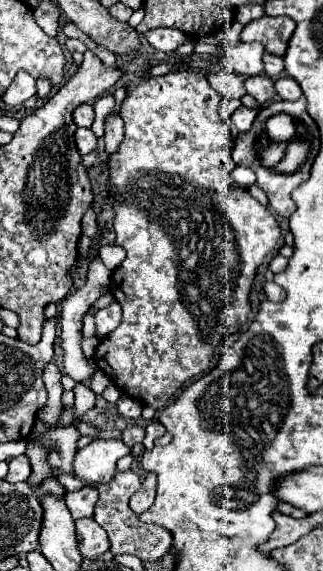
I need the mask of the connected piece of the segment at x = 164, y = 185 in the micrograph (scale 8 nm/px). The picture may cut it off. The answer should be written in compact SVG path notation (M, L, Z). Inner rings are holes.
M177 70L177 72L169 72L165 76L151 76L149 80L143 80L137 88L133 88L127 94L127 98L123 100L119 116L125 122L125 138L123 138L119 150L109 156L111 184L115 184L119 188L119 196L123 196L123 204L119 204L119 208L115 208L113 228L117 234L117 244L127 250L127 258L111 274L109 288L111 288L111 294L115 296L115 300L123 306L123 320L109 336L105 336L99 342L93 360L99 366L99 370L103 370L113 380L113 384L119 386L127 396L151 406L153 410L165 408L187 380L209 372L215 348L219 346L221 338L225 334L235 334L241 328L241 324L247 320L247 314L251 310L249 292L251 292L255 274L257 274L259 266L263 264L263 260L277 250L277 242L281 236L281 228L279 228L275 216L271 214L271 210L263 208L255 198L251 198L251 194L247 190L239 188L231 180L231 172L235 168L235 162L231 156L233 136L231 136L229 124L217 114L219 102L221 102L221 96L207 84L207 76L203 72Z

